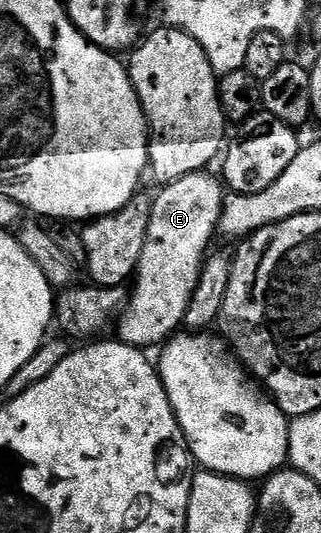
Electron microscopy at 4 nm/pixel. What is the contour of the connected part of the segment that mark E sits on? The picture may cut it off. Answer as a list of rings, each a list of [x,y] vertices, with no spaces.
[[[210,172],[180,176],[180,180],[165,183],[159,189],[162,191],[156,196],[153,195],[150,204],[148,240],[144,240],[144,252],[140,252],[140,264],[134,272],[126,309],[116,322],[117,341],[139,348],[147,348],[146,346],[158,348],[179,333],[180,327],[185,323],[192,292],[196,292],[202,263],[206,261],[208,251],[211,249],[210,241],[216,238],[218,220],[222,215],[224,186],[215,175],[214,178]]]

